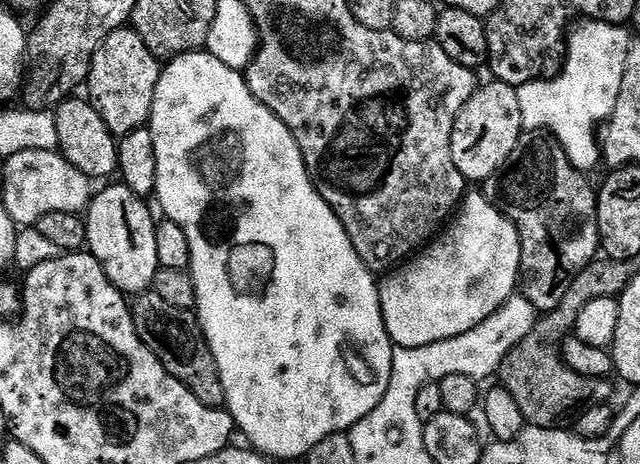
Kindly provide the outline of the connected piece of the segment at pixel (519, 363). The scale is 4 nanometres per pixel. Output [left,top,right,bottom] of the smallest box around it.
[509,327,615,428]

